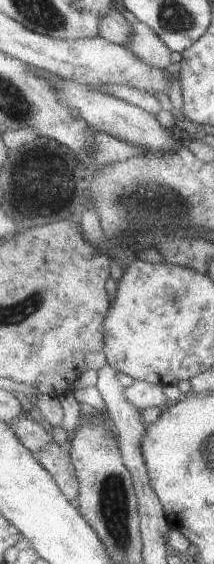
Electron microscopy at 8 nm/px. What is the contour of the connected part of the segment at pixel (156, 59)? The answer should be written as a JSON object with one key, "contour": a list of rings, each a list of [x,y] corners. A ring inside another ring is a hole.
{"contour":[[[130,17],[134,32],[130,50],[147,65],[165,69],[173,63],[171,48],[147,25],[137,17]]]}

